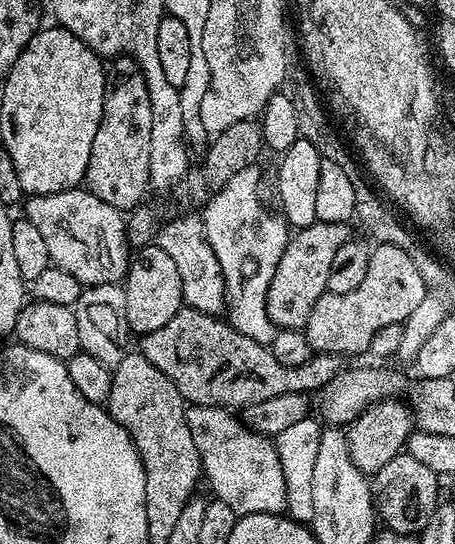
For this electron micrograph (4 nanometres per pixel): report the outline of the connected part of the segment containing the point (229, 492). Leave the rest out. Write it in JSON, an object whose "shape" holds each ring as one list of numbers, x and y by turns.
{"shape":[[192,406,186,412,188,429,194,438,194,446,198,446,200,467,206,484,212,487,211,495,215,499,226,502,237,517,249,516,255,512,283,513,288,506,288,491,284,481,284,471,280,465,280,456,276,453,275,443,267,435,253,430,247,423,239,420,239,415,229,409,215,406]]}

